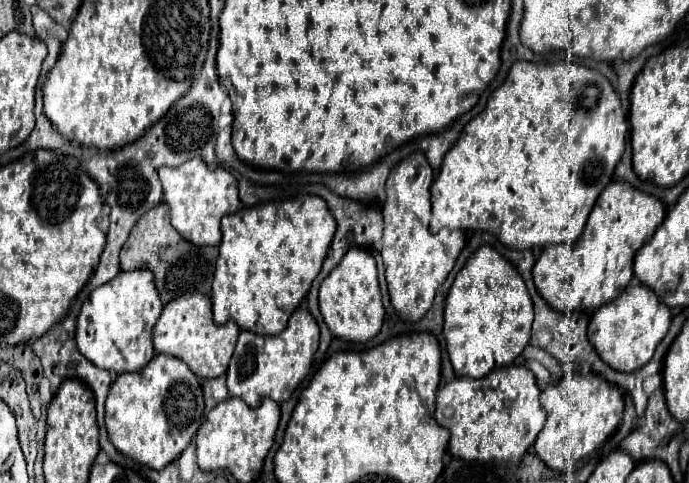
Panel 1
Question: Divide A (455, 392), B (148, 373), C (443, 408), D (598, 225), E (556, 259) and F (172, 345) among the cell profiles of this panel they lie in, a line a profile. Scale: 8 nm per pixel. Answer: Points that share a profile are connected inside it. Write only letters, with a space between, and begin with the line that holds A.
A C
B
D E
F

